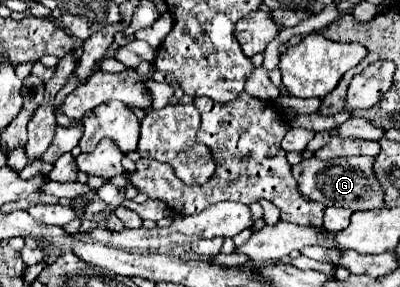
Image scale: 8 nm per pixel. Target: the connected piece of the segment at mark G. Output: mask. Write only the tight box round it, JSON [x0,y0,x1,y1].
[292,157,384,211]

